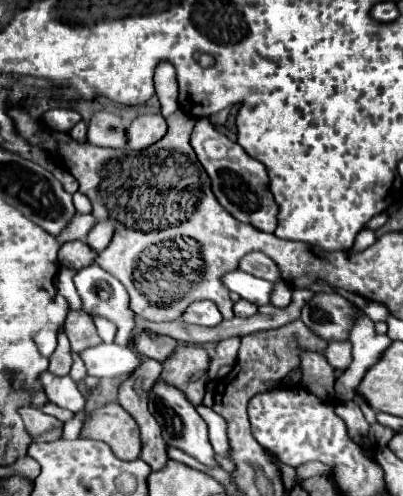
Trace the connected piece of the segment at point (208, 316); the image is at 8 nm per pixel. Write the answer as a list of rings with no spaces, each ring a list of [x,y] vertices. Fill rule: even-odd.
[[[194,301],[186,307],[184,315],[182,315],[184,323],[190,325],[204,325],[204,327],[216,327],[222,321],[220,311],[216,309],[214,303],[210,301]]]

